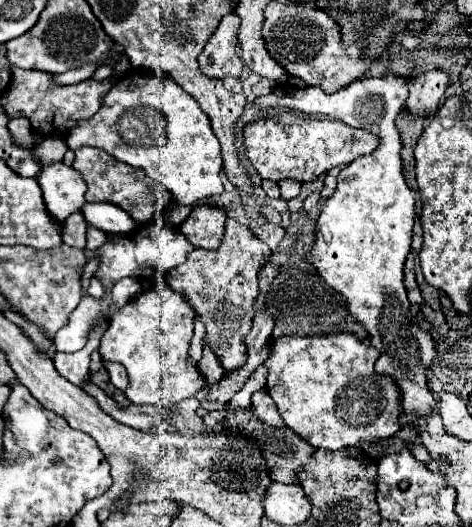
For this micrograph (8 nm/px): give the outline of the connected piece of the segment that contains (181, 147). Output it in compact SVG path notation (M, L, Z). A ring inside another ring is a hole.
M133 72L121 77L111 92L115 94L105 96L101 110L89 122L81 122L69 134L71 150L95 146L109 152L119 162L145 170L147 176L171 190L177 204L193 206L201 198L223 192L223 182L219 178L219 172L223 170L223 158L219 140L211 130L209 116L173 78L161 76L157 72ZM133 84L137 88L135 104Z

